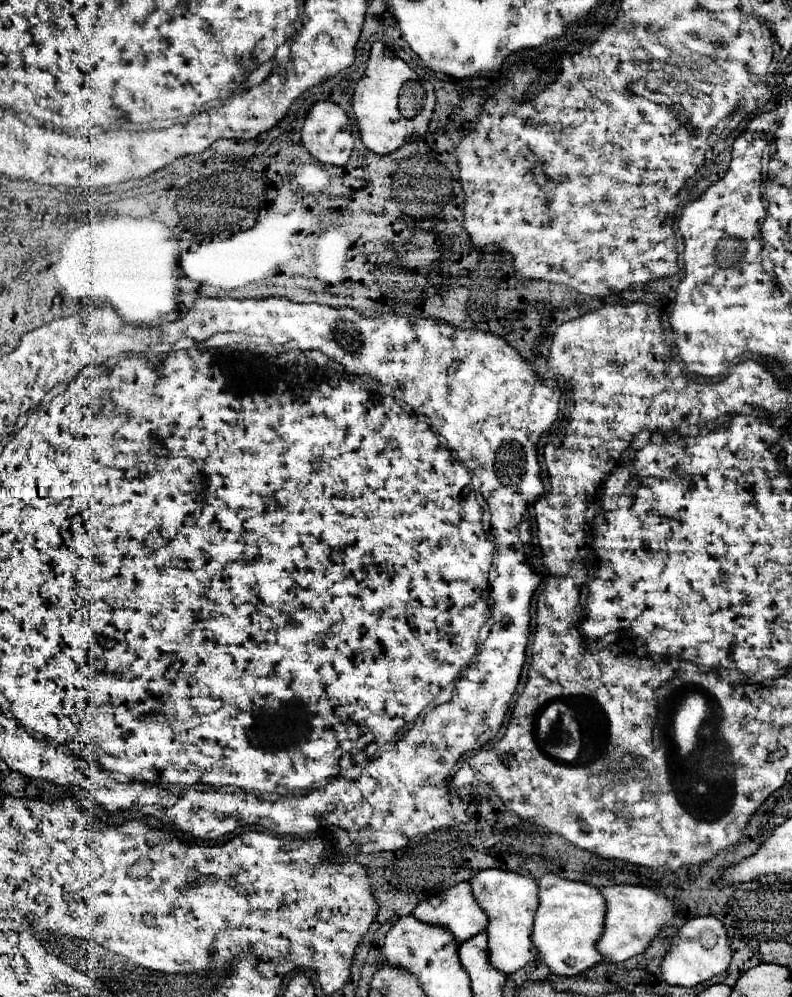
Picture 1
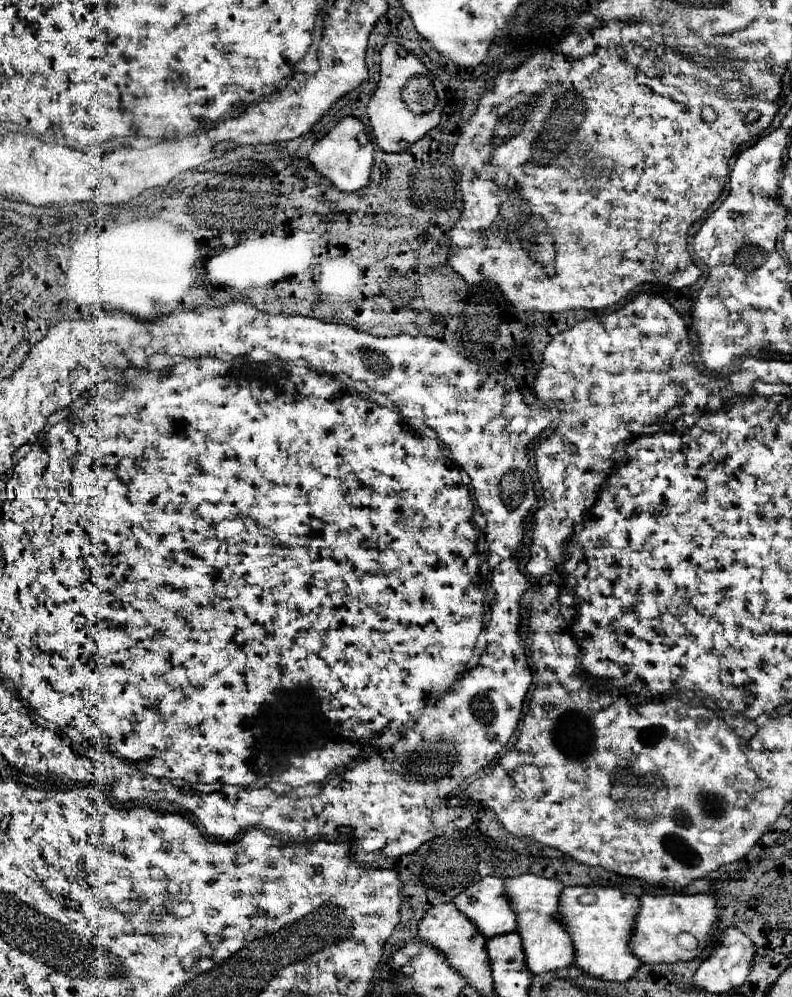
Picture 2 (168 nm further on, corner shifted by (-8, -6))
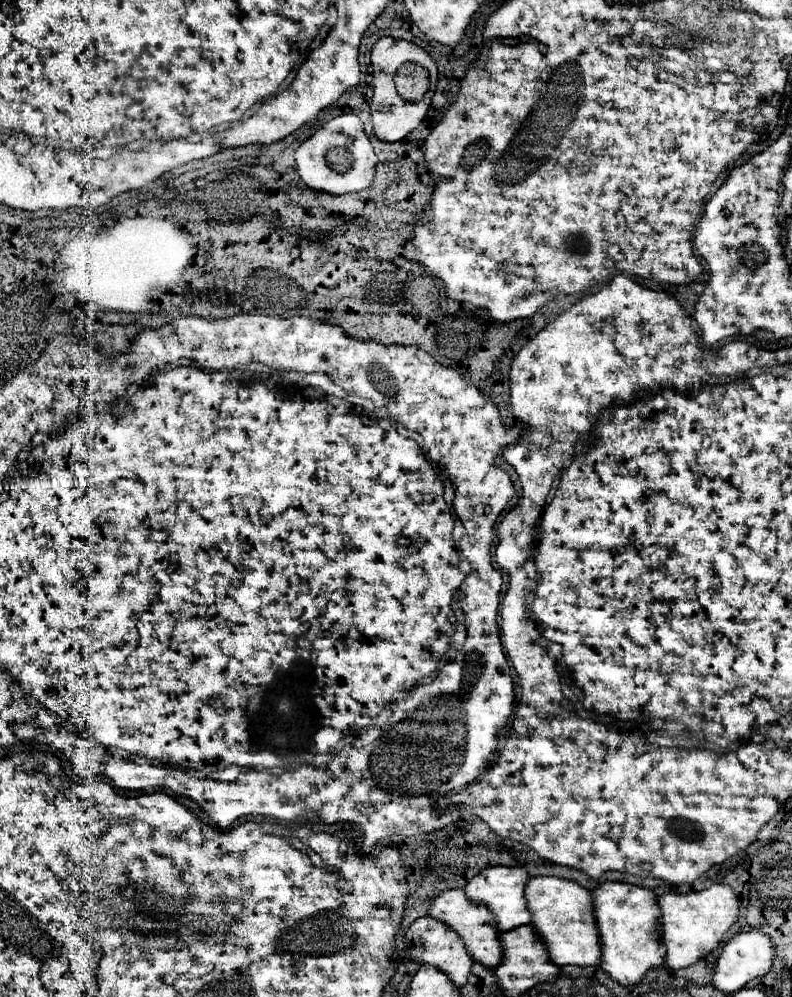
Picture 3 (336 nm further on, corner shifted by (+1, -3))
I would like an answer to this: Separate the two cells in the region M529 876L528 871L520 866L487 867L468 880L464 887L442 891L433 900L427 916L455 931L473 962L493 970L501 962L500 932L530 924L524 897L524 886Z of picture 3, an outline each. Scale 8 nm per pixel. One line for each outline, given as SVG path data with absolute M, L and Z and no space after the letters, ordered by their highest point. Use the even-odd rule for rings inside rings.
M520 866L487 867L468 880L462 890L469 902L485 906L486 910L493 914L494 926L499 932L511 931L515 927L530 924L530 913L526 910L524 897L524 886L529 876L528 871Z
M462 888L442 891L433 900L427 916L444 923L446 927L449 927L449 930L455 931L465 944L465 949L471 955L473 962L481 963L482 967L492 970L501 962L502 953L498 939L500 932L494 926L493 914L490 914L485 906L478 906L469 902Z

